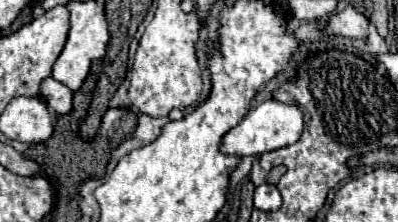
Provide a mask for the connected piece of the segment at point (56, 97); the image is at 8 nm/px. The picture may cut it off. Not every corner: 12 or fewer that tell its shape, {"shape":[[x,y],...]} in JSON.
{"shape":[[53,78],[41,82],[41,98],[57,114],[69,114],[73,92]]}

